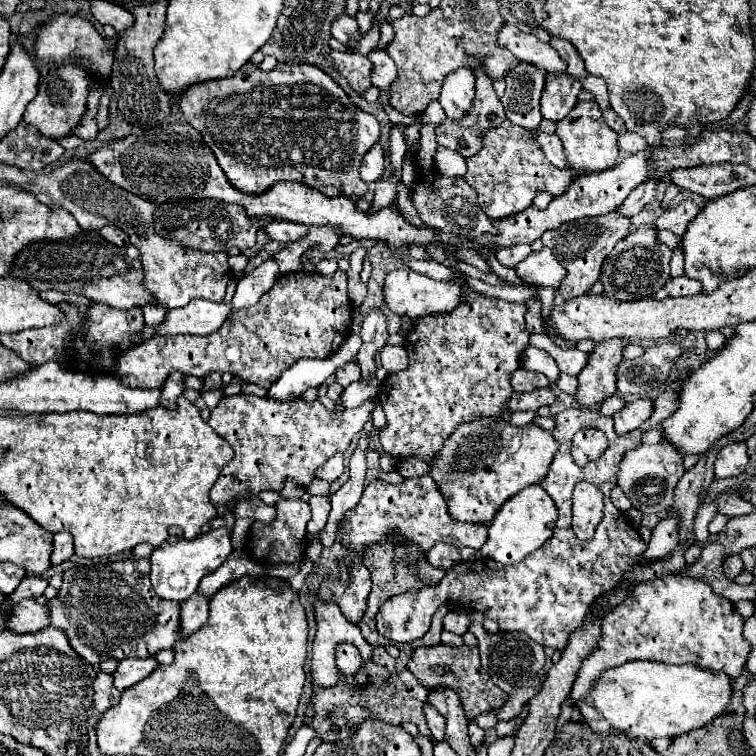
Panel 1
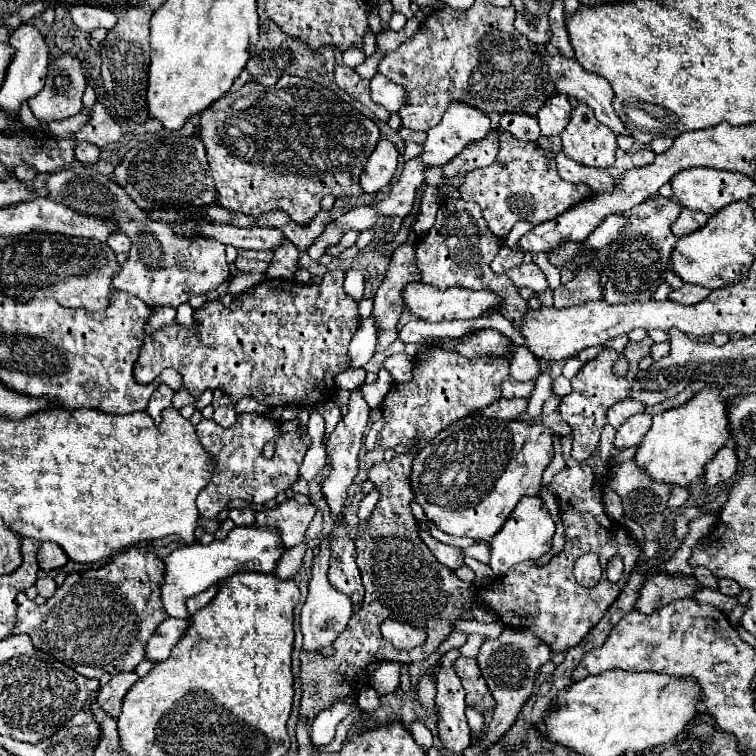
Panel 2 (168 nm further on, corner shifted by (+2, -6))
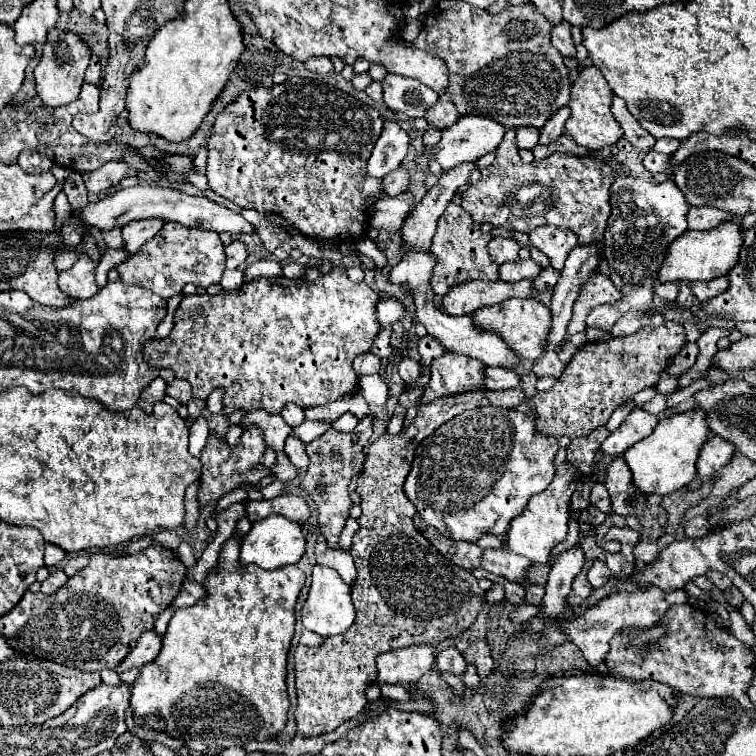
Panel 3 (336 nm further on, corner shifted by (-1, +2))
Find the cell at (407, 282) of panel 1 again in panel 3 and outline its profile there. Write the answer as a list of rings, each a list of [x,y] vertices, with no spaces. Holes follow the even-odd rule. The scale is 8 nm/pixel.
[[[524,279],[520,283],[504,283],[504,281],[468,281],[468,283],[462,283],[462,285],[456,285],[450,289],[448,295],[444,295],[444,301],[442,301],[442,309],[448,313],[448,315],[470,315],[474,313],[476,309],[480,307],[488,307],[488,305],[498,305],[510,297],[534,297],[536,291],[534,291],[534,279]]]

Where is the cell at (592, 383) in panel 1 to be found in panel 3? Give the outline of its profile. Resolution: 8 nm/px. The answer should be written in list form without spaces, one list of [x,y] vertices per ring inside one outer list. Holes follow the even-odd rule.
[[[664,321],[658,327],[644,327],[626,337],[584,343],[562,371],[562,377],[548,391],[538,391],[528,405],[536,411],[536,433],[544,437],[584,437],[596,427],[608,423],[614,409],[628,403],[638,391],[656,387],[660,373],[666,371],[668,359],[686,345],[684,327],[676,321]]]

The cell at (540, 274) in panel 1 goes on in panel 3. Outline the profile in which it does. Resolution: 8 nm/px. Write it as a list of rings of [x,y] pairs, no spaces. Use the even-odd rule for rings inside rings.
[[[516,259],[510,263],[502,263],[500,279],[508,281],[508,283],[518,283],[522,279],[536,279],[540,271],[542,271],[542,267],[538,263],[534,263],[532,259],[528,259],[528,261]]]

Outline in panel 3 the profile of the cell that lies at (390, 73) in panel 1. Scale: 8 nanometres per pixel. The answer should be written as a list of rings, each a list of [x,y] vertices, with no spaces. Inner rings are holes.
[[[388,73],[382,79],[382,89],[386,107],[406,113],[412,119],[424,117],[424,113],[438,101],[438,93],[434,93],[430,87],[402,75]]]

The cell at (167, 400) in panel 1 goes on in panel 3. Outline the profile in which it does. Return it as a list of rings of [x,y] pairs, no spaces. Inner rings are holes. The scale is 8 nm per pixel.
[[[154,379],[144,391],[142,391],[142,397],[138,399],[138,407],[144,409],[146,413],[152,413],[152,407],[156,401],[162,401],[166,395],[166,381],[164,379]]]

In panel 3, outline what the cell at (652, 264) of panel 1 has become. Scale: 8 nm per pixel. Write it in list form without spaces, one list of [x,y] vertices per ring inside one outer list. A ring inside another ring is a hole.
[[[630,175],[614,179],[610,187],[610,205],[612,215],[608,217],[604,233],[604,257],[608,263],[608,277],[618,289],[622,289],[622,299],[614,305],[596,307],[586,319],[588,327],[596,327],[606,333],[614,327],[620,315],[632,309],[650,311],[658,269],[666,257],[668,245],[688,229],[686,213],[690,209],[682,191],[670,179],[664,183],[652,183]]]

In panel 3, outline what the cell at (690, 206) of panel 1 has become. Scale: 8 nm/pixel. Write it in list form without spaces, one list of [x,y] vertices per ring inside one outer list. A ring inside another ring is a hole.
[[[692,207],[688,213],[688,229],[696,229],[696,231],[708,231],[714,229],[726,221],[732,221],[734,215],[714,209],[714,207]]]

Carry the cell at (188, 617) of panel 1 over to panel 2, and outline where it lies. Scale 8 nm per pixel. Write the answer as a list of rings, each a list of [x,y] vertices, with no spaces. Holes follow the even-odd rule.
[[[175,617],[165,619],[163,625],[159,625],[155,635],[147,643],[147,649],[145,649],[147,659],[157,663],[165,661],[171,649],[175,647],[175,643],[179,643],[183,633],[187,633],[187,625],[191,625],[191,619],[175,619]]]

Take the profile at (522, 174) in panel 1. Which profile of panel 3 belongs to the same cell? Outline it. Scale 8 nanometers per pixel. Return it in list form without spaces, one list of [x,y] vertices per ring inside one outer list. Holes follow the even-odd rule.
[[[508,129],[506,135],[504,135],[504,141],[500,143],[500,147],[496,149],[496,159],[494,163],[488,167],[488,169],[482,169],[482,179],[476,183],[476,185],[470,185],[464,195],[462,195],[462,207],[470,213],[470,217],[476,221],[476,223],[490,223],[494,227],[510,227],[514,231],[520,231],[520,233],[530,233],[530,229],[536,229],[538,225],[556,225],[556,227],[564,227],[564,229],[570,229],[578,235],[578,245],[592,245],[596,243],[598,249],[600,249],[600,259],[604,257],[602,255],[602,249],[604,249],[604,229],[606,229],[606,221],[610,217],[610,185],[614,181],[614,175],[612,175],[612,169],[608,163],[600,161],[600,159],[592,159],[592,157],[570,157],[566,153],[552,153],[548,159],[544,161],[538,161],[538,163],[522,163],[520,155],[518,155],[518,147],[516,147],[516,129]]]

